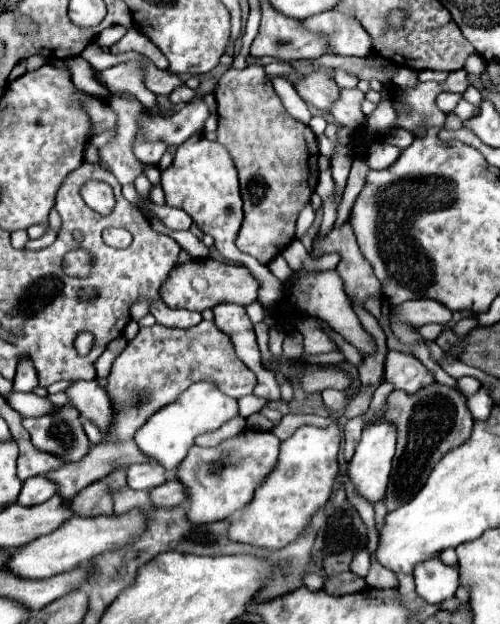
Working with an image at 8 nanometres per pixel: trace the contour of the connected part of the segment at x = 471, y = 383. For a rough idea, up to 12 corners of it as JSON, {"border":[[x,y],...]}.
{"border":[[473,376],[459,378],[457,384],[465,396],[481,388],[481,382]]}

